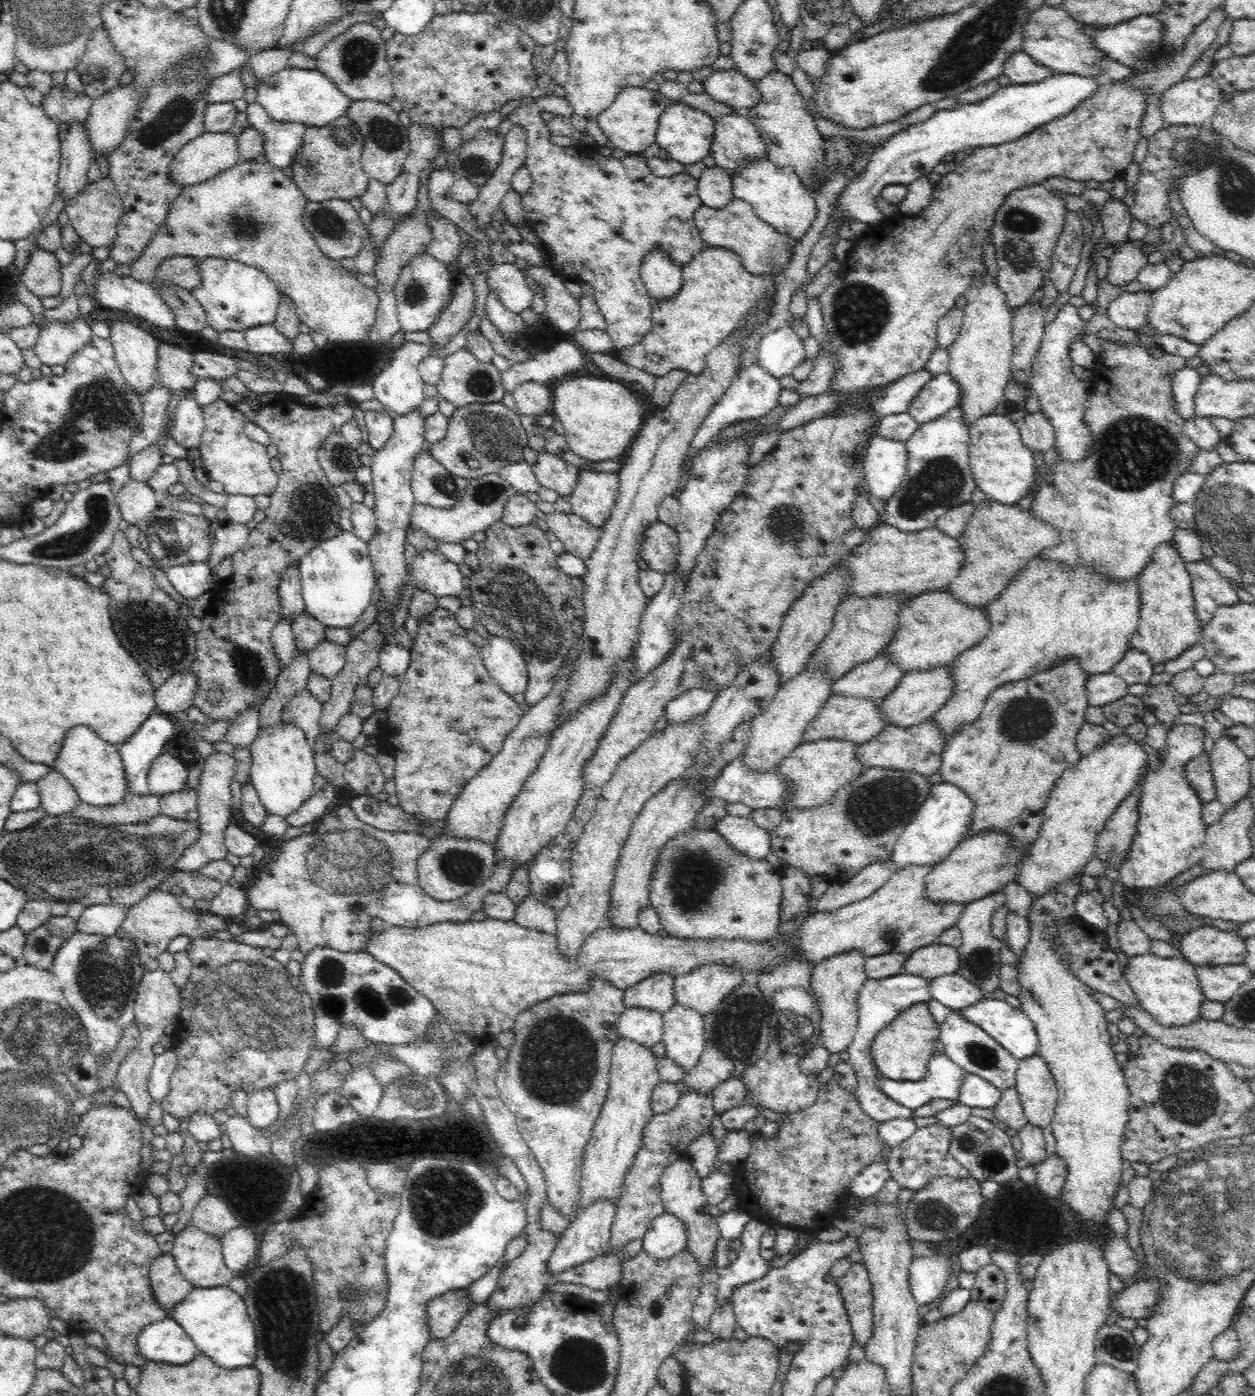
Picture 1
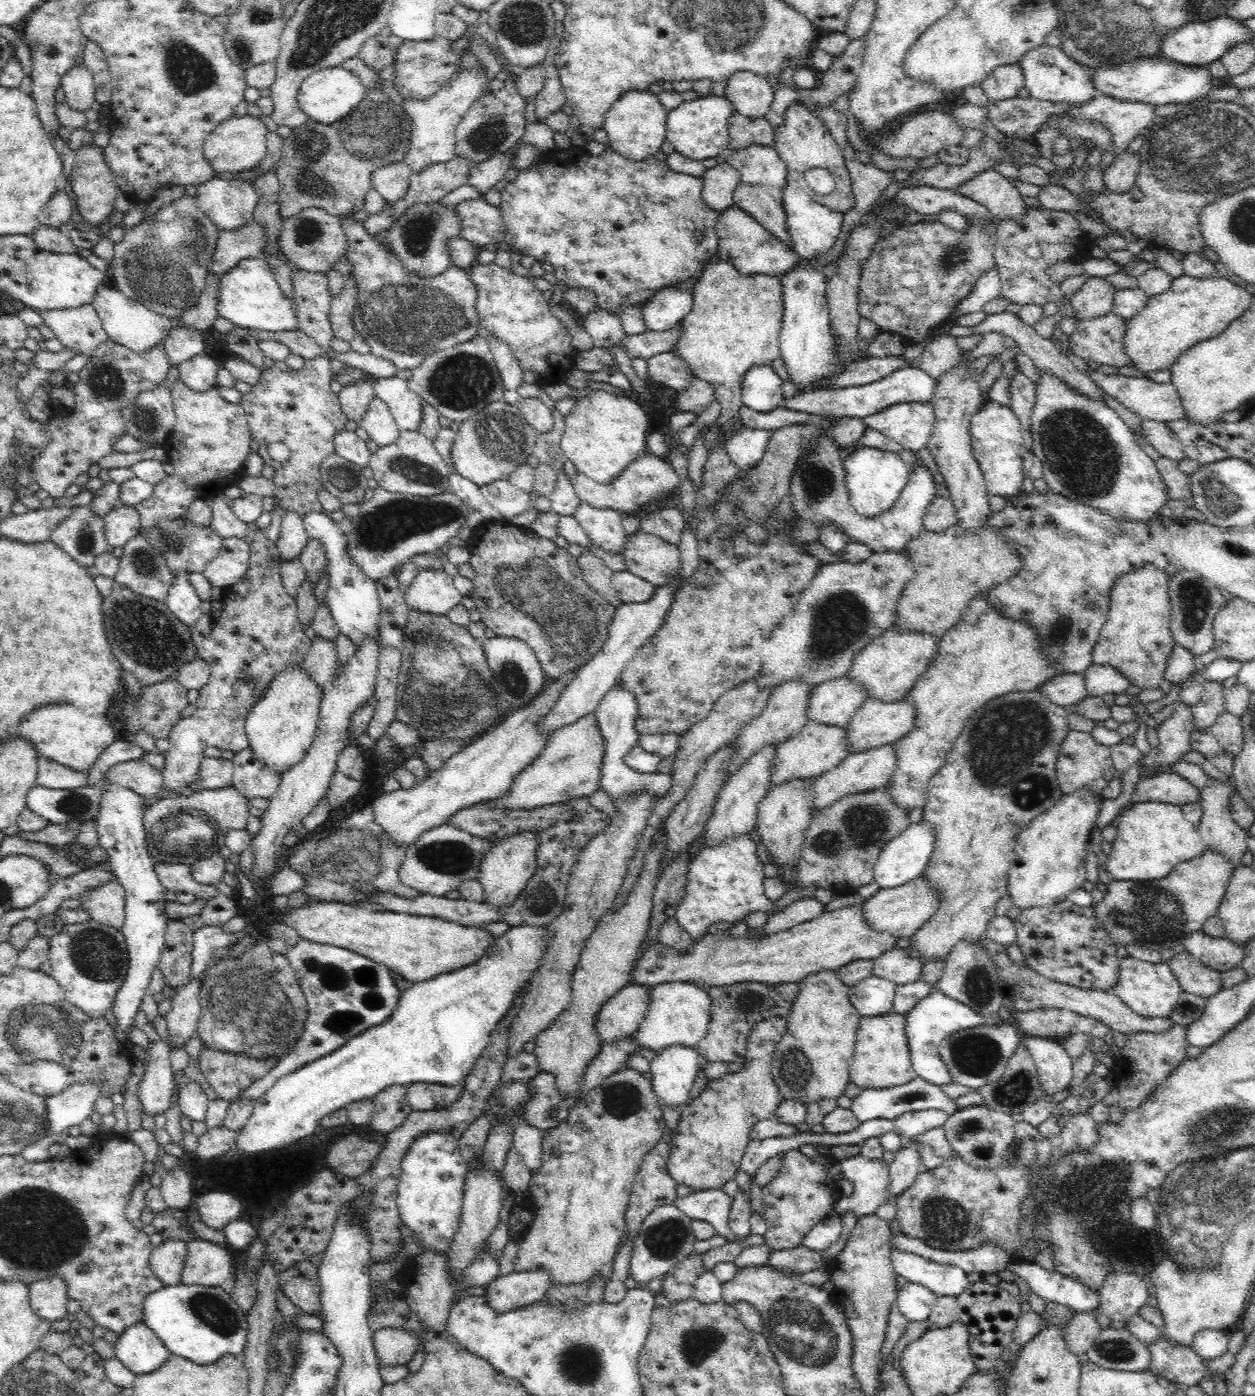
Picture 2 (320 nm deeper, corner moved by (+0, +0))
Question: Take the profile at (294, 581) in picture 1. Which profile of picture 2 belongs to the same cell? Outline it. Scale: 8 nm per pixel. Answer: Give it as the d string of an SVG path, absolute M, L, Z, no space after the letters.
M292 511L284 512L280 523L279 539L277 545L277 557L284 560L292 560L302 552L308 535L303 527L303 518Z

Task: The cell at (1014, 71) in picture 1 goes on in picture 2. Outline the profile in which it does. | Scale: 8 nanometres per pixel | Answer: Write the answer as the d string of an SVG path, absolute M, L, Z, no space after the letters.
M1046 44L1037 46L1024 54L1019 65L1025 78L1025 87L1036 100L1054 104L1068 103L1072 107L1079 107L1100 95L1089 79L1087 69L1076 64L1076 61L1059 47Z

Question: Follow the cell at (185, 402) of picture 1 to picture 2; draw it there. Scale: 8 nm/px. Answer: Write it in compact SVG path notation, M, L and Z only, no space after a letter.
M200 352L179 365L181 379L186 386L204 392L216 384L218 370L222 364L212 358L209 352Z

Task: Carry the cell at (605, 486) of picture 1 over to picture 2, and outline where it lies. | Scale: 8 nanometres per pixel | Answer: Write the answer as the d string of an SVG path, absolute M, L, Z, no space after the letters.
M586 501L577 507L574 517L591 544L610 554L622 554L628 537L622 526L625 515L612 509L593 508Z

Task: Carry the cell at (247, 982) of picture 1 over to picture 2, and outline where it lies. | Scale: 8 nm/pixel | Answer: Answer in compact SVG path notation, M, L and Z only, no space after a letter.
M264 942L254 945L252 949L246 951L246 954L238 958L222 959L209 964L208 970L204 972L201 987L199 1004L201 1013L197 1034L200 1035L205 1048L233 1054L253 1055L253 1058L272 1054L281 1058L284 1055L283 1049L287 1048L288 1044L294 1046L304 1032L309 1012L298 978L285 955L274 953Z

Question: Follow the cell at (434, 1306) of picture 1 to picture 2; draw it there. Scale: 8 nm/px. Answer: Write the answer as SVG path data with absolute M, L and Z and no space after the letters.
M382 1328L376 1330L372 1338L377 1363L382 1366L402 1366L408 1364L418 1348L423 1348L422 1332L415 1336L402 1328Z

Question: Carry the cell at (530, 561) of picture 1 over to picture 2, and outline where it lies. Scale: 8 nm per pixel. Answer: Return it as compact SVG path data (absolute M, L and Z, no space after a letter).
M486 520L482 522L477 528L471 531L471 538L466 542L467 551L470 552L469 563L475 568L476 576L473 578L472 590L468 596L472 600L472 604L480 612L481 621L496 633L497 637L516 637L525 641L535 652L536 658L540 661L541 670L548 681L557 679L561 674L566 674L570 671L578 670L583 664L588 664L596 653L604 646L609 635L609 624L612 622L616 607L612 606L604 596L596 592L583 579L581 568L577 558L568 553L564 547L558 547L553 540L540 537L530 527L520 527L512 524L511 521L492 521Z

